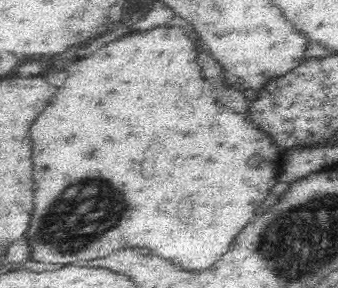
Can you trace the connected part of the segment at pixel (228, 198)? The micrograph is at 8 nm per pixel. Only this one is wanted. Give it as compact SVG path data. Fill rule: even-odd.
M156 28L156 30L142 32L142 34L140 32L130 34L122 40L116 40L116 42L92 52L84 60L70 66L64 84L58 88L56 96L50 100L50 104L44 108L44 112L34 120L32 130L30 130L30 138L34 144L34 148L32 148L34 172L38 172L38 174L40 172L54 172L54 174L48 174L48 180L38 180L38 174L34 174L34 180L36 180L36 184L34 184L34 214L32 214L32 222L28 228L28 244L32 248L32 260L49 262L50 264L66 265L71 262L79 264L93 258L110 256L110 254L114 254L118 250L126 250L126 248L148 248L152 254L158 254L158 256L170 260L174 266L178 260L180 264L184 264L184 270L194 270L194 272L200 272L200 270L212 266L216 260L220 260L220 256L230 250L230 244L240 234L240 230L254 218L256 208L264 202L264 198L270 194L270 190L278 184L278 170L276 168L282 166L282 160L280 160L282 150L276 148L276 142L264 130L254 128L238 114L230 114L228 110L222 110L220 106L210 106L210 102L212 102L210 86L202 76L202 68L198 66L194 42L180 28ZM168 118L170 118L170 134L104 134L104 132L162 132L164 128L168 130ZM68 126L70 126L70 148L66 144ZM158 194L166 194L166 200L162 200Z

